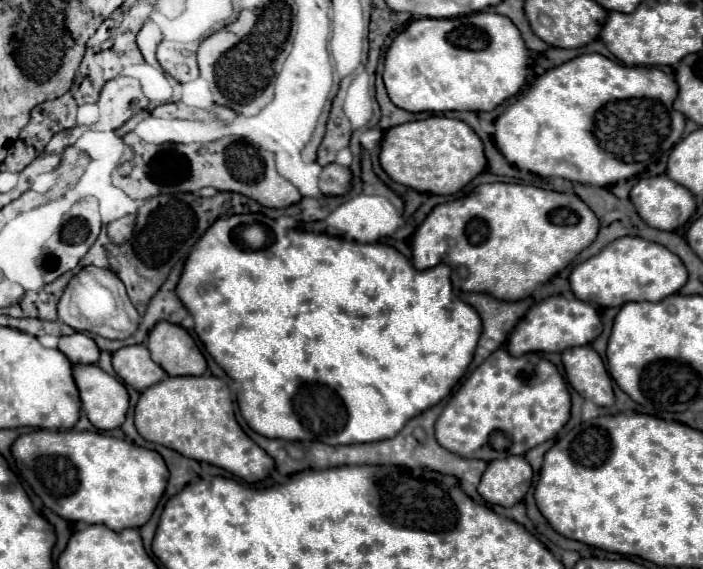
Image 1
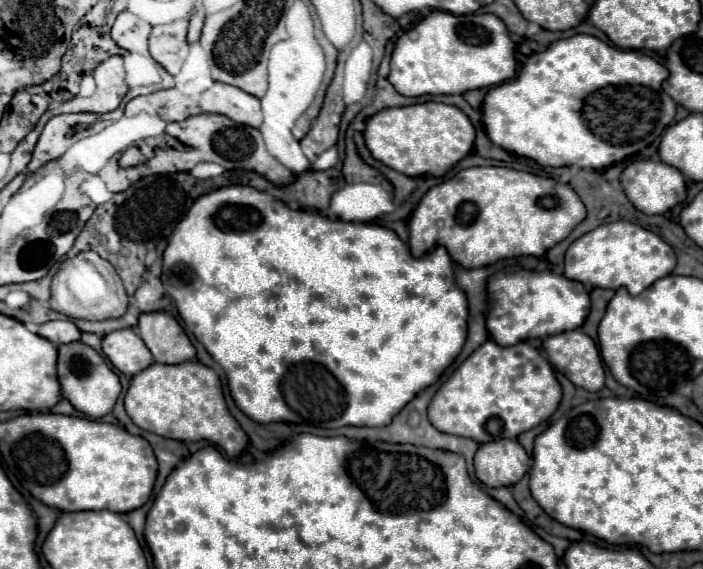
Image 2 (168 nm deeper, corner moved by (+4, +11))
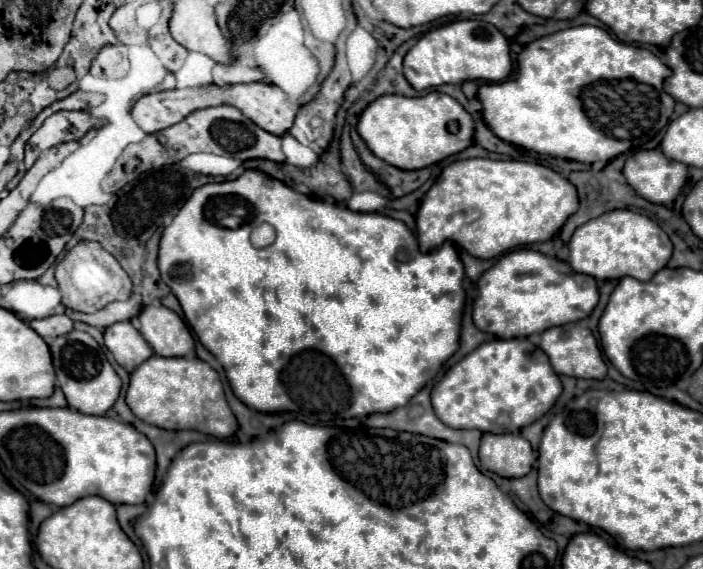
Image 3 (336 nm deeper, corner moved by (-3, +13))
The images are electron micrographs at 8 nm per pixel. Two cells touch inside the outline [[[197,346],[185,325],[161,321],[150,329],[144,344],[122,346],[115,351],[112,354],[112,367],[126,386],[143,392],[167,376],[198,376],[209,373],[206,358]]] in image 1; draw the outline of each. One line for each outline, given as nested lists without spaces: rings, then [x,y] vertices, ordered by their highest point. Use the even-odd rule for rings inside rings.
[[[161,321],[146,338],[150,357],[168,376],[198,376],[209,373],[207,361],[185,325]]]
[[[145,343],[122,346],[112,357],[112,367],[119,379],[138,392],[143,392],[150,385],[155,385],[168,376],[168,373],[150,357]]]

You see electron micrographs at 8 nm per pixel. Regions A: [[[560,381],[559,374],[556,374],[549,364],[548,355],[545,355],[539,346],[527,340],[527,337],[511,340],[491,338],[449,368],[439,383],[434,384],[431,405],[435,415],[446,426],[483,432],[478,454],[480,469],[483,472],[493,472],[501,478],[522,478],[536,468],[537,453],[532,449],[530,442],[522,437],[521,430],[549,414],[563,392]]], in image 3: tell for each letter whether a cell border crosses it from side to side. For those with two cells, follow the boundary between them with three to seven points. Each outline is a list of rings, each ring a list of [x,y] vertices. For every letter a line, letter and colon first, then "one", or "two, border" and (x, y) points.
A: two, border (483, 433), (515, 432), (520, 434)

